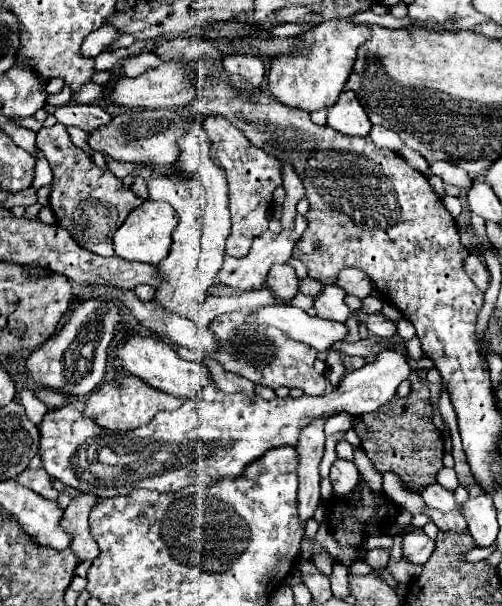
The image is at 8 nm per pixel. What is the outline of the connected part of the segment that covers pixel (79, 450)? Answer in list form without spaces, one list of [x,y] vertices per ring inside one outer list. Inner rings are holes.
[[[383,351],[383,353],[379,353],[379,357],[377,357],[373,363],[369,363],[369,365],[365,365],[365,367],[353,371],[353,373],[347,373],[345,379],[339,383],[339,387],[337,387],[335,391],[327,393],[327,395],[321,395],[321,397],[307,397],[307,395],[303,395],[303,397],[299,397],[299,399],[293,399],[293,397],[279,399],[279,397],[275,397],[273,401],[265,401],[265,399],[261,399],[261,397],[255,397],[255,405],[251,405],[249,397],[243,397],[243,393],[233,393],[233,395],[231,395],[231,393],[223,393],[223,391],[219,391],[215,385],[211,385],[209,389],[205,389],[205,393],[201,395],[201,399],[189,399],[189,401],[185,401],[177,411],[161,411],[161,413],[157,413],[157,417],[153,417],[153,421],[147,423],[145,427],[139,427],[139,429],[135,429],[135,431],[125,431],[125,433],[107,433],[107,431],[103,431],[99,425],[93,425],[93,421],[87,421],[87,417],[81,417],[81,409],[85,407],[85,403],[83,403],[83,401],[75,401],[73,405],[67,405],[65,409],[59,409],[57,413],[45,413],[45,419],[43,419],[41,427],[39,427],[39,431],[41,431],[41,447],[39,447],[39,453],[41,453],[41,457],[43,457],[43,467],[45,467],[45,471],[49,471],[53,479],[59,479],[63,485],[73,487],[73,461],[75,461],[75,477],[77,477],[77,479],[83,479],[83,481],[89,481],[91,487],[93,487],[93,485],[105,485],[107,493],[101,493],[101,495],[107,495],[107,497],[127,495],[131,489],[179,491],[179,489],[183,489],[183,487],[187,487],[187,485],[191,485],[191,483],[211,485],[211,483],[215,483],[217,479],[223,479],[223,477],[239,477],[239,475],[243,473],[245,465],[253,463],[253,461],[259,459],[265,451],[269,451],[269,449],[273,449],[273,447],[279,447],[279,445],[295,445],[301,427],[307,425],[307,423],[313,421],[313,419],[327,419],[329,415],[341,413],[341,411],[345,411],[345,413],[349,413],[349,415],[353,415],[353,417],[359,417],[359,415],[363,415],[363,413],[377,411],[381,405],[385,405],[387,401],[391,401],[391,399],[395,397],[395,389],[399,387],[401,381],[405,381],[405,379],[409,377],[409,371],[411,371],[411,367],[409,367],[407,359],[405,359],[401,353]]]

